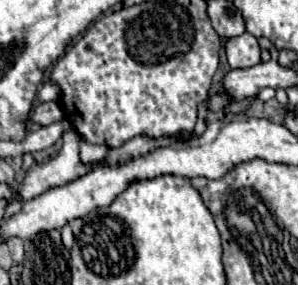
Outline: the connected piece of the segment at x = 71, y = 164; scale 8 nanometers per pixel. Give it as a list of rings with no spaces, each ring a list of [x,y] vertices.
[[[67,129],[63,133],[61,153],[53,161],[45,163],[45,165],[37,165],[27,171],[19,197],[23,201],[33,199],[33,197],[41,195],[45,189],[65,185],[65,183],[85,175],[87,171],[89,171],[89,167],[81,165],[81,161],[79,161],[79,135],[73,129]]]

